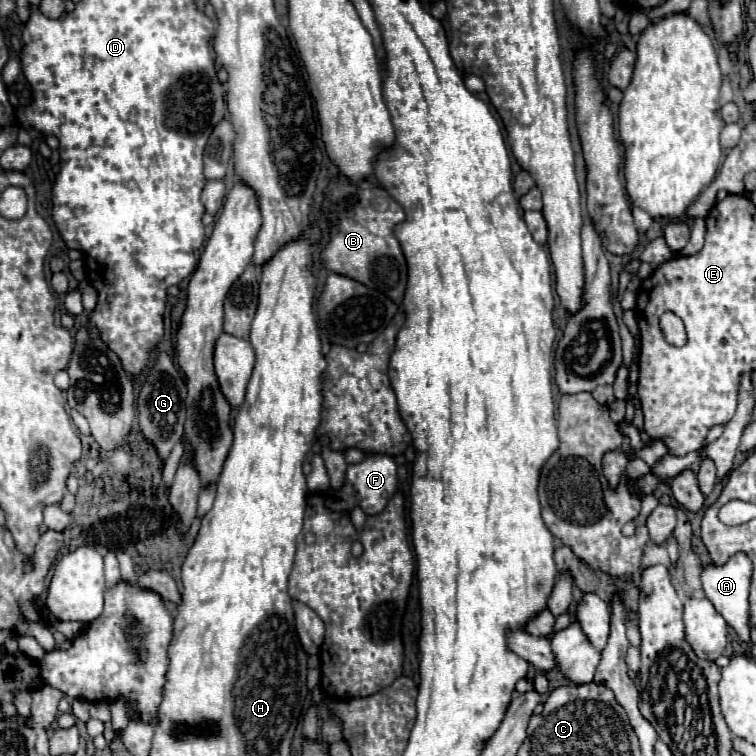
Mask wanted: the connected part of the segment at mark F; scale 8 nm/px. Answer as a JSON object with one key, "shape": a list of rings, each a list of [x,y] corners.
{"shape":[[[371,455],[361,463],[349,465],[347,483],[357,495],[357,503],[367,515],[383,511],[397,491],[397,465],[389,455]]]}

